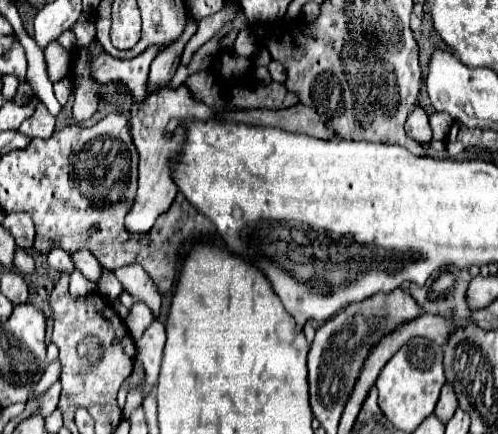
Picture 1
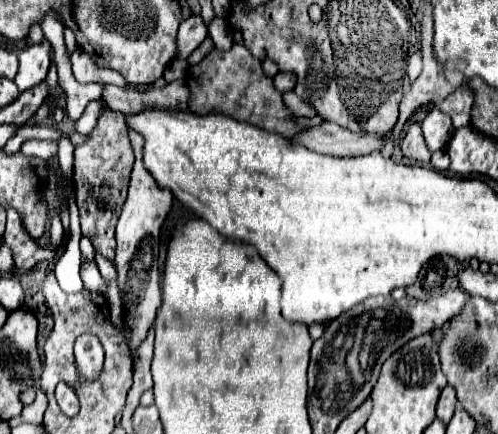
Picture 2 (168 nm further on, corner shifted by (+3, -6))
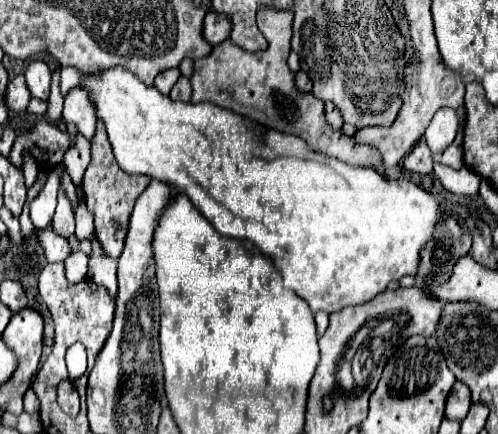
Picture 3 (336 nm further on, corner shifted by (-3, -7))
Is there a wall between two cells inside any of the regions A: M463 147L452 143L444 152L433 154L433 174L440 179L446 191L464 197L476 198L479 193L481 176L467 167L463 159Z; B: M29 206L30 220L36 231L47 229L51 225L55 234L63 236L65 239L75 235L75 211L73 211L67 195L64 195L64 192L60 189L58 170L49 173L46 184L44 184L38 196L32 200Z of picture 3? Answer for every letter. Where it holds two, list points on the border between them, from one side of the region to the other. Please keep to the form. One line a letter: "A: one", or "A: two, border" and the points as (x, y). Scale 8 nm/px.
A: two, border (435, 164), (438, 162), (443, 163), (456, 169), (464, 164)
B: two, border (59, 188), (56, 206), (51, 224)

